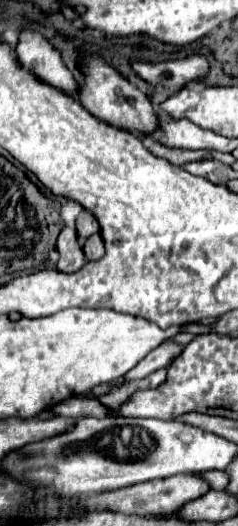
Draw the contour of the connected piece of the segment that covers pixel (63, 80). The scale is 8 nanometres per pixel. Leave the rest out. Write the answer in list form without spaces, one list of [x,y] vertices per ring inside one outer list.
[[[24,29],[18,37],[16,55],[20,65],[36,73],[38,79],[42,79],[44,83],[52,83],[54,87],[60,87],[64,93],[76,97],[78,81],[62,63],[60,53],[48,43],[48,39],[42,33]]]

